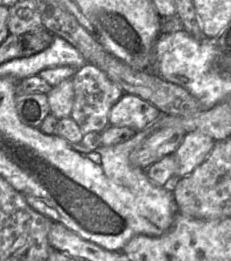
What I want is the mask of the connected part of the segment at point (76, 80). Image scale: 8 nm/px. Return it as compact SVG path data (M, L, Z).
M85 64L72 77L74 103L71 118L83 135L103 132L109 126L109 113L124 91L97 66Z

